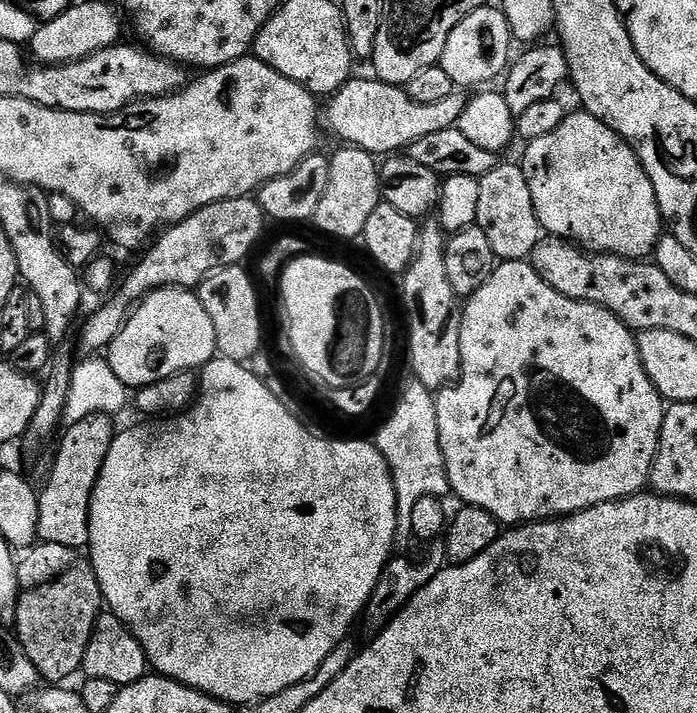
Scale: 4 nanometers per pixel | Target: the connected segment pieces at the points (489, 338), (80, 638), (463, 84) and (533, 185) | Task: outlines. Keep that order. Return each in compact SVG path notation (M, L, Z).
M505 260L497 263L496 269L492 272L492 277L475 294L463 301L462 311L460 312L460 349L462 350L462 362L460 363L460 375L458 379L451 386L439 389L434 396L436 401L436 417L438 418L438 438L440 439L442 454L444 455L444 465L446 466L446 474L448 475L448 487L454 493L454 496L456 492L457 498L464 500L460 502L474 508L486 510L486 514L490 514L495 520L499 520L501 525L523 526L533 522L543 522L562 516L571 516L573 512L584 512L587 508L593 508L599 504L614 502L615 500L625 500L627 496L635 496L645 491L652 474L652 463L656 457L656 448L660 445L660 431L662 430L662 422L664 421L666 401L663 396L658 394L654 382L650 382L650 378L642 366L642 358L638 354L638 346L636 345L636 336L633 329L627 328L613 312L606 310L602 306L594 306L586 302L574 302L570 298L558 294L558 290L554 290L554 286L542 282L542 278L528 260Z
M40 542L27 549L23 556L16 569L16 577L20 583L20 597L16 603L14 635L45 681L64 682L67 676L81 671L86 646L92 637L92 627L96 625L96 617L102 611L98 578L92 569L91 559L75 548Z
M495 6L479 8L462 18L458 26L454 26L450 38L446 38L446 50L439 65L461 89L472 88L475 84L488 86L491 85L488 84L491 80L499 81L505 75L510 64L508 55L511 54L512 47L512 31L508 28L508 19L504 17L503 11Z
M577 110L569 111L564 117L562 126L558 130L553 130L551 134L545 134L537 140L527 141L522 159L522 167L526 174L526 182L530 182L530 198L534 198L534 210L540 219L540 227L549 236L560 236L564 240L575 241L581 248L587 248L594 252L608 252L612 256L625 256L627 260L644 260L657 251L662 235L662 221L660 219L660 207L658 198L654 194L654 186L650 186L650 178L646 170L640 165L639 158L634 154L634 150L620 135L614 130L610 130L598 118L594 118L589 112Z

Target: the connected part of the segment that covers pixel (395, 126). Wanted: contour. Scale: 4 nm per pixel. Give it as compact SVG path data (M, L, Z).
M349 79L339 92L332 93L327 101L328 109L323 109L322 124L336 136L341 136L345 145L361 148L373 154L396 154L406 150L418 138L426 138L426 134L438 134L438 130L456 128L460 116L464 112L465 97L453 94L450 98L442 98L442 102L414 102L408 97L403 87L388 84L385 80Z

